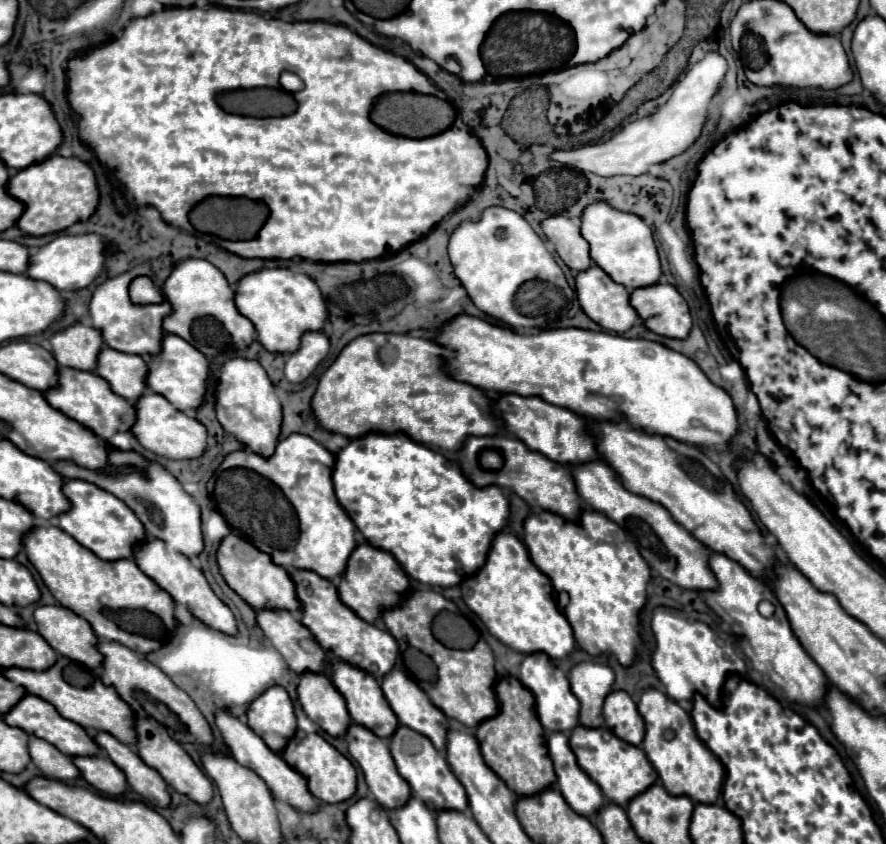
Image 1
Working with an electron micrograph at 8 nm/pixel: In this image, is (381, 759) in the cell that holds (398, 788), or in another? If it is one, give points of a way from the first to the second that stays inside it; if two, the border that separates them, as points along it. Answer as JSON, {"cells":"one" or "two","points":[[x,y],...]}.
{"cells":"one","points":[[389,773]]}

